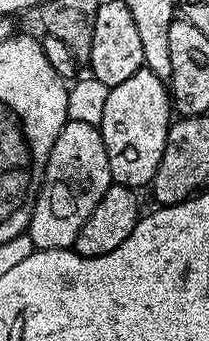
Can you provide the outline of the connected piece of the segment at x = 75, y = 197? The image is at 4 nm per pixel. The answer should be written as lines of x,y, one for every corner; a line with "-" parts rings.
69,119
51,149
41,190
37,192
30,219
27,219
27,234
33,238
34,248
42,251
72,248
83,225
114,183
102,128

